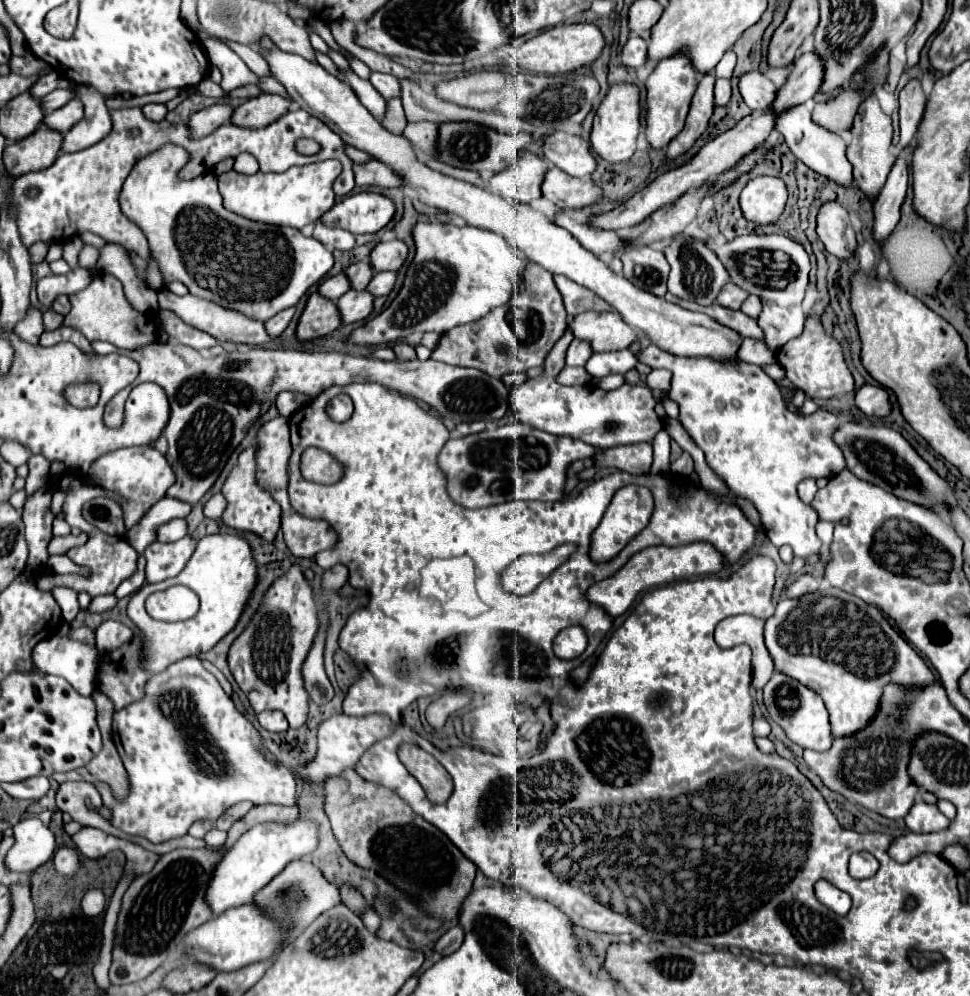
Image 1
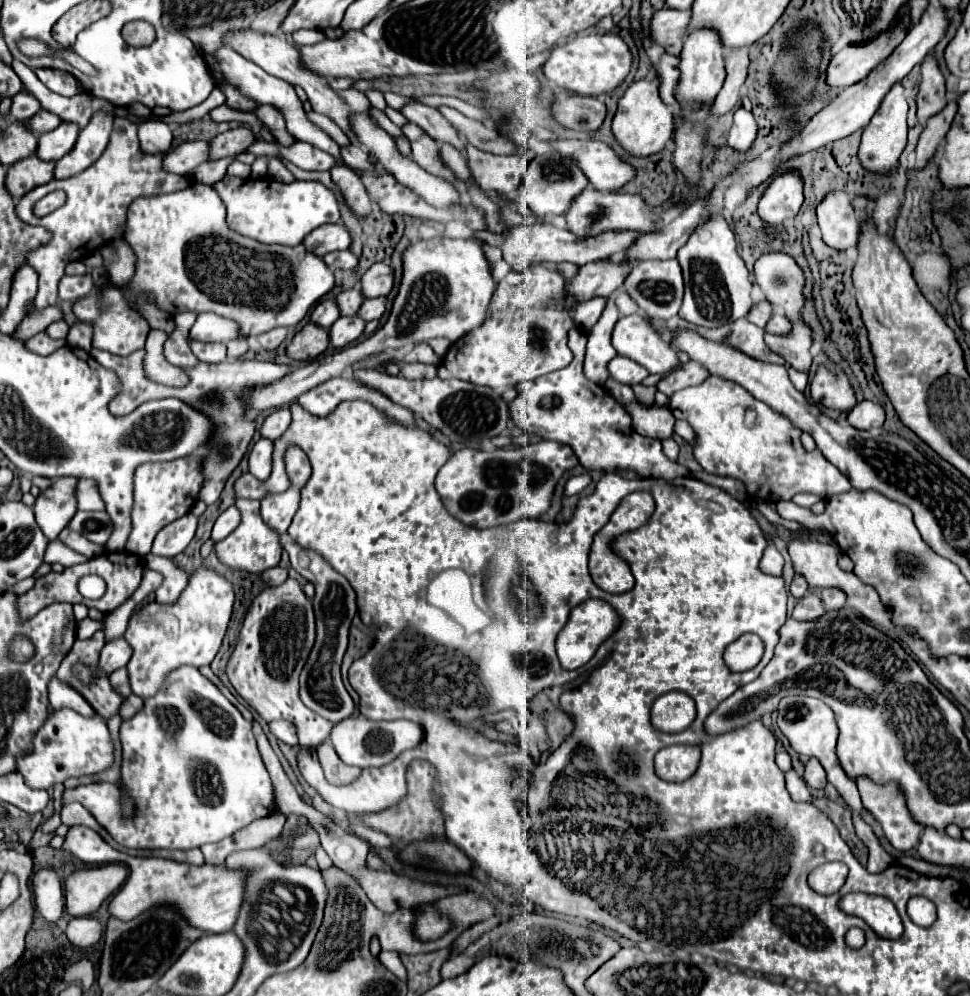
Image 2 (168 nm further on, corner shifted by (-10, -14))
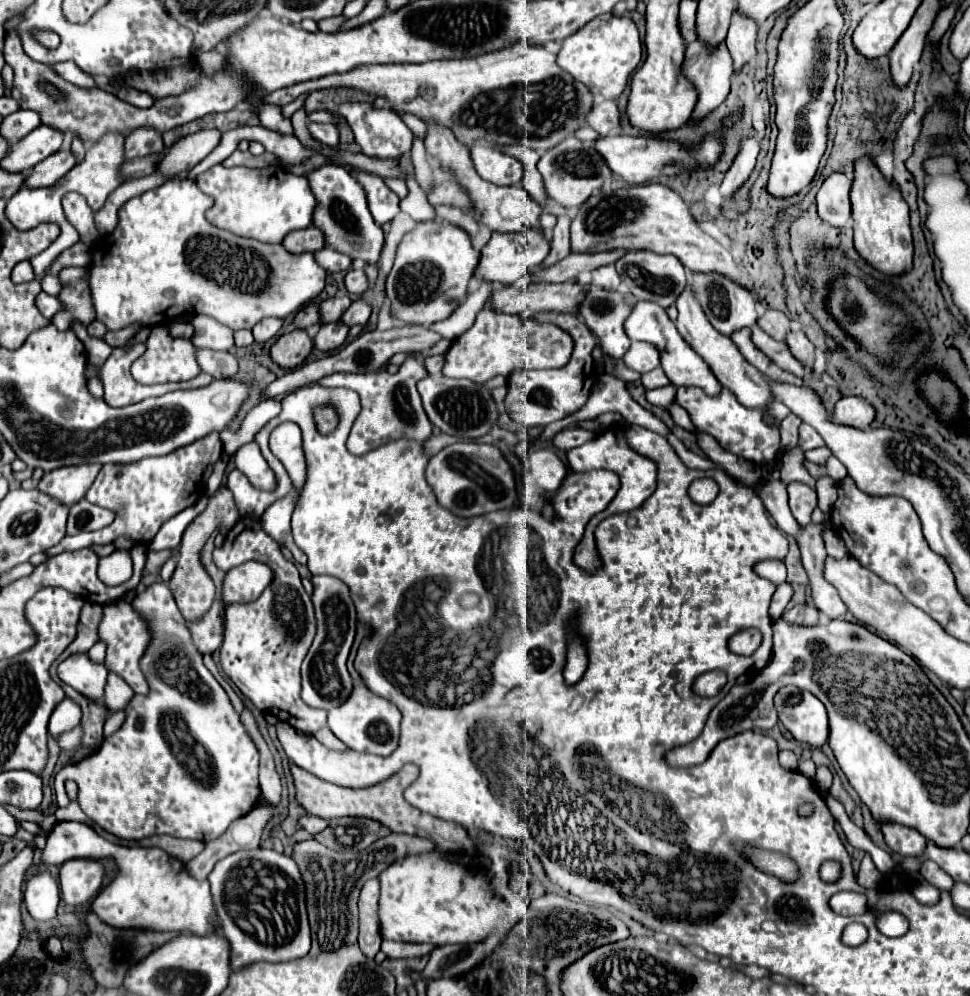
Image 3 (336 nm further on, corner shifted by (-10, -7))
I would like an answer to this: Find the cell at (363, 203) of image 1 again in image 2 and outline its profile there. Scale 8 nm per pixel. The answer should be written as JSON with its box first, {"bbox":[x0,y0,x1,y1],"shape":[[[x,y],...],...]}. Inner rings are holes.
{"bbox":[302,224,350,258],"shape":[[[326,224],[318,230],[312,230],[302,244],[312,254],[318,254],[320,258],[334,250],[346,250],[350,246],[350,232],[340,224]]]}

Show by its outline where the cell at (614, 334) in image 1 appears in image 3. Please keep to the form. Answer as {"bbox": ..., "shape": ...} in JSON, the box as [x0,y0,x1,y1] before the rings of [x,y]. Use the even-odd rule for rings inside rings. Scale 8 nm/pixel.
{"bbox":[624,301,720,395],"shape":[[[638,301],[632,309],[632,313],[628,315],[628,319],[624,321],[624,331],[630,341],[644,341],[658,349],[660,365],[662,365],[666,377],[672,381],[672,385],[696,385],[696,387],[702,387],[710,395],[718,395],[718,389],[720,389],[718,379],[714,379],[714,373],[706,367],[704,359],[688,347],[688,343],[682,339],[676,325],[668,319],[668,315],[662,307],[658,307],[656,303]]]}

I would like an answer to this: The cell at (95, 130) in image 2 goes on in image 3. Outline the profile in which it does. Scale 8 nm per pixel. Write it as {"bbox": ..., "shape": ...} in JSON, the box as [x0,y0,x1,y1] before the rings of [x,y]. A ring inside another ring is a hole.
{"bbox":[26,151,76,187],"shape":[[[58,151],[32,169],[30,177],[26,179],[26,185],[28,187],[52,185],[60,177],[64,177],[74,165],[76,165],[76,155],[72,151]]]}

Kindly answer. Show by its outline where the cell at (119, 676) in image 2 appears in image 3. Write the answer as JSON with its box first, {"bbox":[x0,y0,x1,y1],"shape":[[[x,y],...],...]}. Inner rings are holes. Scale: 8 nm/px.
{"bbox":[104,671,134,713],"shape":[[[110,671],[106,687],[104,687],[104,703],[110,709],[110,713],[124,709],[128,705],[128,701],[132,699],[132,695],[134,695],[134,691],[130,689],[130,685],[120,675]]]}

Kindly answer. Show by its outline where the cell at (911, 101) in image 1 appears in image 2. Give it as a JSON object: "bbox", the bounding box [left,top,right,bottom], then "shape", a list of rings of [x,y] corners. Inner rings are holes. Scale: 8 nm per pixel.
{"bbox":[918,56,946,120],"shape":[[[926,56],[922,62],[922,86],[918,92],[918,118],[924,120],[926,116],[938,114],[938,110],[946,106],[944,94],[944,76],[938,62],[934,56]]]}

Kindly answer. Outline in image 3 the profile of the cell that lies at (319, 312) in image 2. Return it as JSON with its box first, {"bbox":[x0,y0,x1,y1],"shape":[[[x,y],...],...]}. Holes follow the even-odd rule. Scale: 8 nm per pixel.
{"bbox":[294,303,322,329],"shape":[[[308,303],[306,307],[302,307],[294,319],[294,327],[298,327],[298,329],[310,329],[320,323],[322,323],[322,315],[320,315],[320,307],[316,303]]]}

